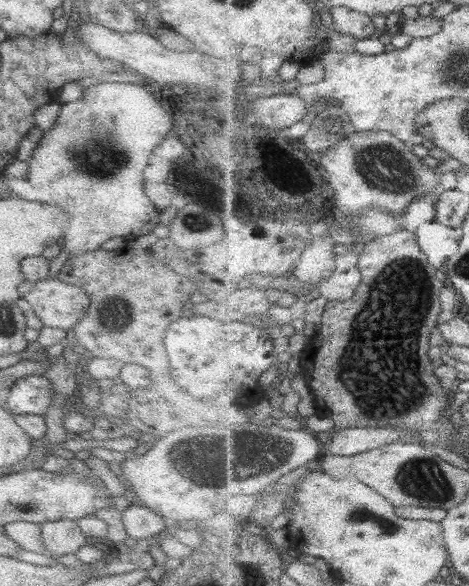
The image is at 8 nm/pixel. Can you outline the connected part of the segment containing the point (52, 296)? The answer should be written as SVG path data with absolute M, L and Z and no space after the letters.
M55 277L35 281L34 286L23 299L30 304L32 311L43 326L57 327L63 330L73 328L86 313L90 304L89 296L80 286L62 283Z

